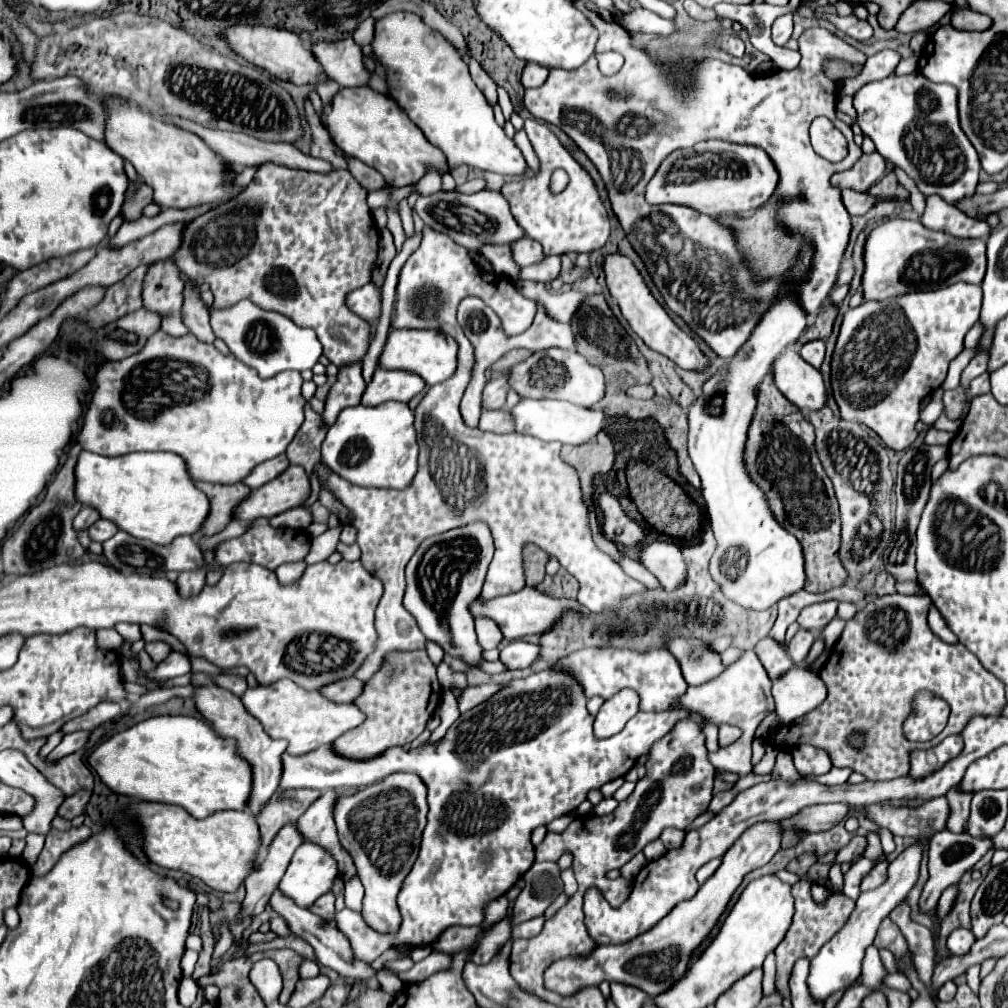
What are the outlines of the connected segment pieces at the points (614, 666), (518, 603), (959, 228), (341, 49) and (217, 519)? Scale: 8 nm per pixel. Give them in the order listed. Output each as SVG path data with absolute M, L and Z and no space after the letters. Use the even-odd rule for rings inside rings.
M583 648L567 656L567 660L561 660L555 668L569 670L573 676L577 676L577 680L583 682L587 698L603 696L607 700L615 692L631 688L639 692L641 696L639 708L643 712L667 710L687 690L687 682L681 674L679 662L671 652L665 650L649 650L641 654L635 650L619 650L619 648Z
M525 586L523 590L519 590L517 594L507 594L507 596L497 596L491 600L483 600L483 598L475 598L469 604L469 612L473 618L491 618L497 622L497 626L501 628L503 636L507 640L515 640L515 638L523 638L523 636L539 636L543 634L547 628L551 628L551 624L565 612L565 610L579 610L583 614L587 614L587 608L583 608L577 600L567 600L567 598L551 598L543 592L537 592L535 588Z
M939 196L927 198L927 206L921 222L925 226L931 226L931 230L941 230L957 238L987 238L991 232L987 220L969 218Z
M351 38L313 44L311 52L325 70L325 74L331 80L339 82L343 88L355 88L367 84L369 72L363 66L361 48Z
M195 482L195 486L201 492L205 492L205 496L211 502L209 514L203 522L203 528L199 530L199 536L213 536L213 534L221 532L233 520L235 504L239 504L239 500L243 500L251 492L243 482L231 484L231 486Z

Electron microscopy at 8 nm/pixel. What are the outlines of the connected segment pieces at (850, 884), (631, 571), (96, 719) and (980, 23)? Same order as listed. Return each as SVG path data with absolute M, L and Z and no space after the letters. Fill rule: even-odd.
M861 856L861 860L855 862L855 864L849 868L849 872L845 874L845 890L843 890L843 894L849 896L851 900L857 900L857 896L859 896L859 884L861 884L863 876L865 876L875 864L877 864L877 862Z
M621 554L621 560L617 560L617 564L623 568L623 572L627 574L627 576L631 576L631 578L635 578L637 582L641 582L641 584L649 584L651 588L661 588L661 584L657 582L657 578L651 574L651 572L647 572L637 560L631 560L629 556L625 556L625 554Z
M103 702L103 704L97 704L95 708L91 708L91 712L87 712L85 716L79 716L79 718L75 718L75 720L69 720L69 722L61 728L61 732L63 732L63 734L71 734L71 732L75 732L75 730L87 730L87 732L91 732L91 730L95 730L97 726L101 726L101 724L117 718L119 714L121 714L121 706L119 706L119 704Z
M965 8L965 10L957 10L953 14L951 26L959 28L959 30L985 30L991 26L991 18L985 14L979 14L971 8Z

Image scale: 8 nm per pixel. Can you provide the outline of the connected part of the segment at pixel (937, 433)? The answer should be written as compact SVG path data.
M931 427L925 438L924 444L927 445L949 445L951 440L955 437L954 433L937 430L934 427Z

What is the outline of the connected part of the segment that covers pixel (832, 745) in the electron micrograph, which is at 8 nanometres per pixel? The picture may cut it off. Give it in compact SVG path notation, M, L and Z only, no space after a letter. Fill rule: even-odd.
M887 594L875 600L869 600L863 610L859 610L845 626L839 642L833 646L831 656L827 664L821 668L819 678L827 686L827 698L825 702L815 708L813 712L805 714L803 718L797 718L793 724L783 726L777 722L777 716L771 714L767 720L757 728L757 736L765 736L765 740L779 744L781 750L791 750L789 746L797 744L813 744L817 748L825 748L831 756L834 767L843 768L849 766L855 772L861 772L867 776L867 780L893 780L899 776L905 776L909 772L909 752L911 748L931 748L939 744L945 736L959 734L967 718L975 714L985 716L997 716L999 710L1005 706L1005 686L987 672L979 660L963 648L963 644L947 644L939 636L935 636L927 624L927 614L931 608L931 598L927 594L913 594L913 596L901 596L901 594ZM917 690L931 690L933 694L947 700L951 706L951 716L945 726L945 730L935 736L929 742L909 742L903 736L903 722L911 710L911 700ZM853 730L865 732L865 746L861 750L855 750L849 746L847 736Z

